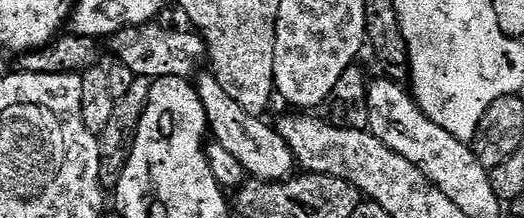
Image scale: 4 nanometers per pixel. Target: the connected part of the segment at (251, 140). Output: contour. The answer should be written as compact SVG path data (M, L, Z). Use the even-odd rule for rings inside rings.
M205 73L200 80L195 80L194 86L208 118L211 138L224 146L236 160L242 161L251 178L279 181L289 178L297 170L296 159L275 126L271 122L263 123L265 120L261 116L246 113L246 109L242 109L242 105L231 99L222 85L218 85L215 75Z

